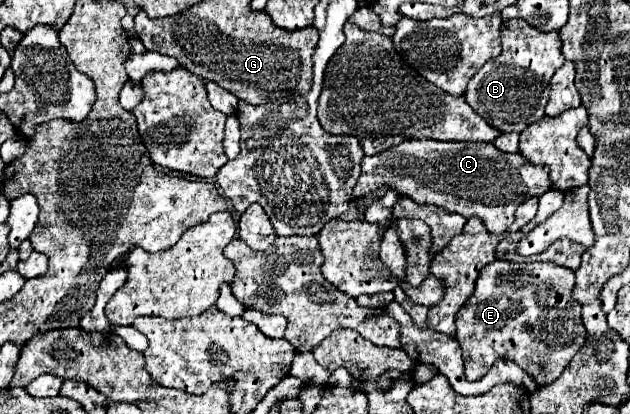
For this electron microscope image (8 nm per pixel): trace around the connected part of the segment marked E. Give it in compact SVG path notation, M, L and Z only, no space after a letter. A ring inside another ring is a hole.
M495 259L493 263L485 265L477 277L473 295L457 313L455 339L463 349L465 377L469 381L481 379L491 369L491 365L495 365L495 361L507 359L517 363L523 371L531 373L535 381L539 381L539 385L555 381L585 341L585 329L581 323L581 303L571 297L573 285L575 271L555 263L513 263L505 259Z

